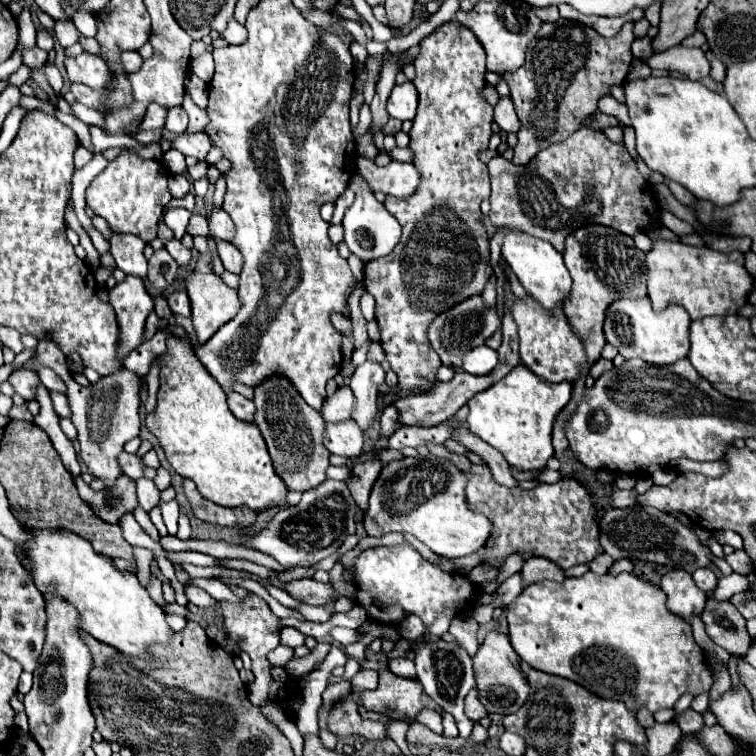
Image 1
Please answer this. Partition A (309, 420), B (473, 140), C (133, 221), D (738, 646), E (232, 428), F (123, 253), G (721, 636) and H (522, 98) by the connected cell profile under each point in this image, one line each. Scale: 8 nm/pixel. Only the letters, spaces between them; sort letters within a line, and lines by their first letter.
A
B
C
D G
E
F
H

